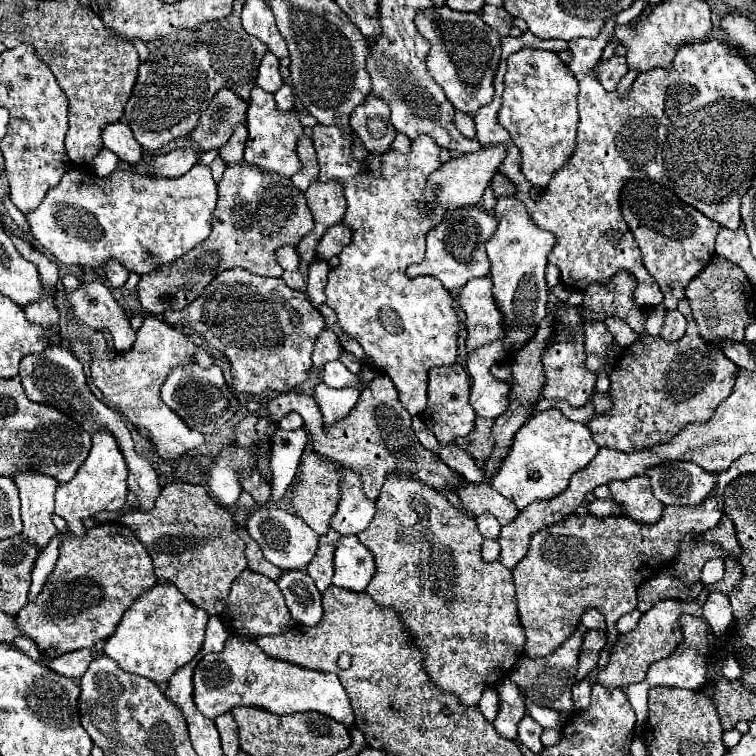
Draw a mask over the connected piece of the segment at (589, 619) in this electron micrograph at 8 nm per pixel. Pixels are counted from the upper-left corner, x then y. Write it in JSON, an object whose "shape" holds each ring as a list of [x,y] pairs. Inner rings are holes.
{"shape":[[[588,607],[580,619],[582,627],[584,629],[606,629],[606,623],[604,623],[604,615],[596,609],[596,607]]]}

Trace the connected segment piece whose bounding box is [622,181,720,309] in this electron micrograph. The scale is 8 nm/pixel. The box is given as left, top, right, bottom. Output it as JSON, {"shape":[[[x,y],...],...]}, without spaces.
{"shape":[[[646,181],[626,183],[622,191],[622,215],[640,245],[646,269],[664,293],[662,305],[666,309],[676,309],[678,301],[684,297],[688,281],[692,281],[704,265],[712,261],[720,225],[678,199],[670,189]]]}

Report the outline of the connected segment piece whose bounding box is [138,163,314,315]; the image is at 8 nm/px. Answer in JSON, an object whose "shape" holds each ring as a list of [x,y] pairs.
{"shape":[[[228,165],[218,183],[218,203],[212,217],[210,237],[188,251],[180,261],[142,275],[138,283],[140,305],[154,315],[168,309],[184,309],[204,293],[204,287],[222,271],[242,267],[256,275],[280,278],[284,270],[277,263],[276,251],[298,241],[312,229],[314,221],[306,205],[304,193],[298,191],[288,177],[264,173],[252,165]]]}

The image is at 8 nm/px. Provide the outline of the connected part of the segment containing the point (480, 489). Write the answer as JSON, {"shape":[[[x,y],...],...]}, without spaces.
{"shape":[[[464,483],[464,487],[456,489],[456,493],[470,517],[492,513],[500,525],[506,525],[518,515],[518,509],[512,507],[512,501],[502,497],[490,483]]]}

